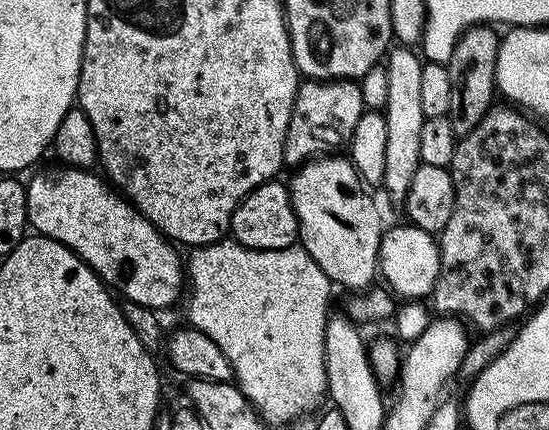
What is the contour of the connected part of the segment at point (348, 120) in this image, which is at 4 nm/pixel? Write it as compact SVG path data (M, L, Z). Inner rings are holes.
M307 79L300 82L293 101L293 113L289 117L289 129L285 133L284 164L291 169L302 167L310 159L338 152L338 147L346 148L364 110L362 89L354 79Z

